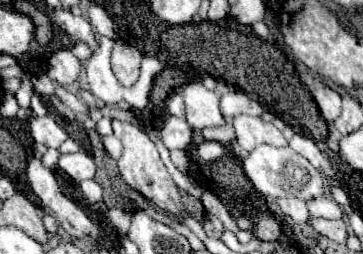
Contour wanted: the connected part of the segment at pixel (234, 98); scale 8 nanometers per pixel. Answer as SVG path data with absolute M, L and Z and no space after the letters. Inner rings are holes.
M231 91L231 93L225 93L221 97L221 111L225 115L225 119L231 119L235 115L257 115L261 117L265 113L265 109L261 107L261 103L249 99L245 93L241 91Z

